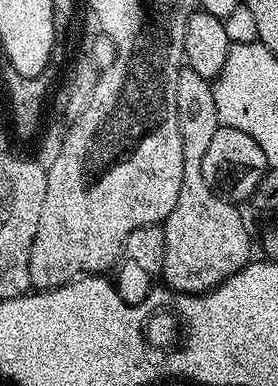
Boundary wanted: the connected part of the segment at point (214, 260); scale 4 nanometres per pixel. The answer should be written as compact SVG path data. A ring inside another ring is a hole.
M183 67L176 74L176 122L180 122L180 138L184 146L184 178L180 182L180 195L176 197L176 206L172 206L172 214L162 224L164 230L164 266L161 279L165 287L176 292L193 292L205 294L218 288L232 274L251 263L250 232L246 229L246 220L237 212L235 205L225 196L211 188L202 173L204 153L212 142L219 128L214 85L206 80L196 70Z

